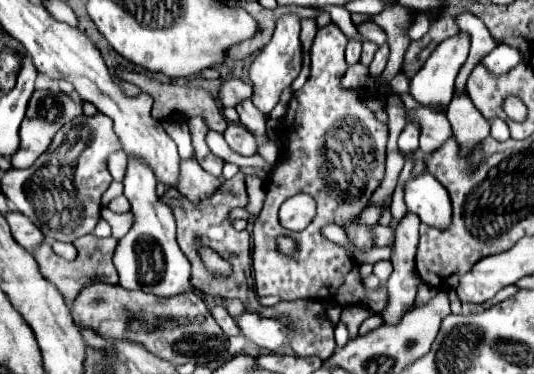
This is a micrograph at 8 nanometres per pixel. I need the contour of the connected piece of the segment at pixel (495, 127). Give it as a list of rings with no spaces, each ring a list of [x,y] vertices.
[[[489,118],[489,124],[491,124],[491,136],[497,140],[497,142],[505,142],[509,140],[509,128],[503,120],[499,118]]]

